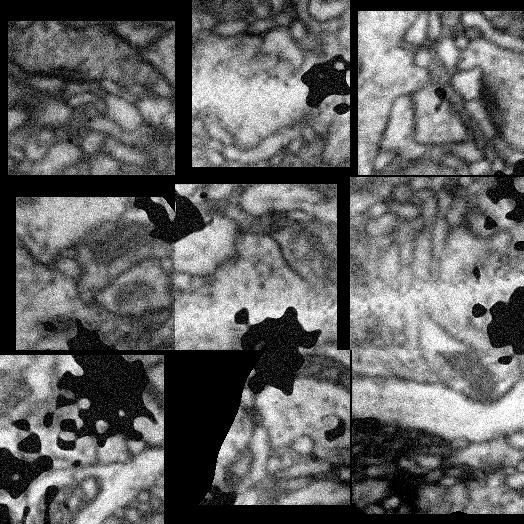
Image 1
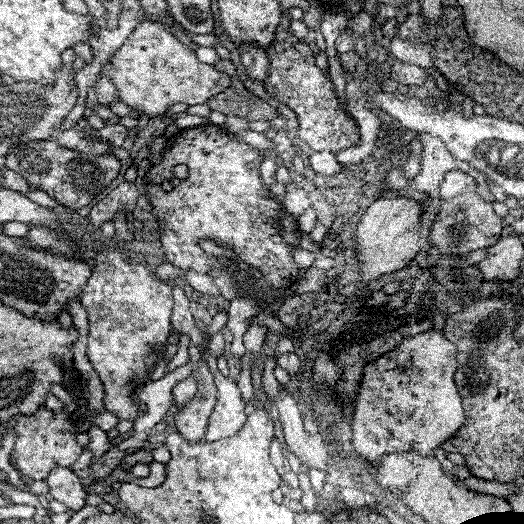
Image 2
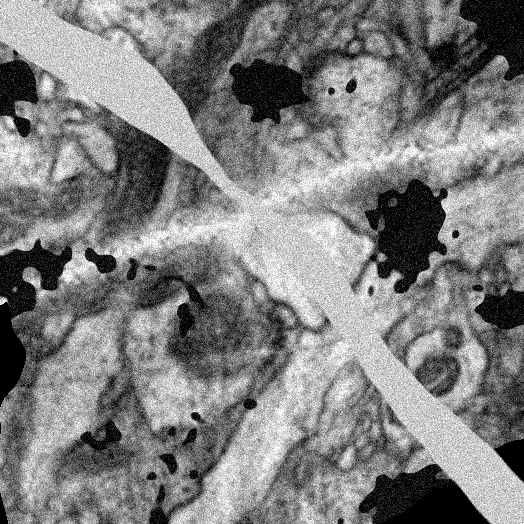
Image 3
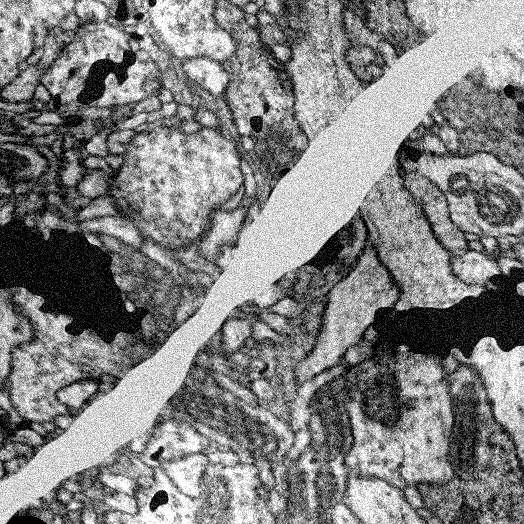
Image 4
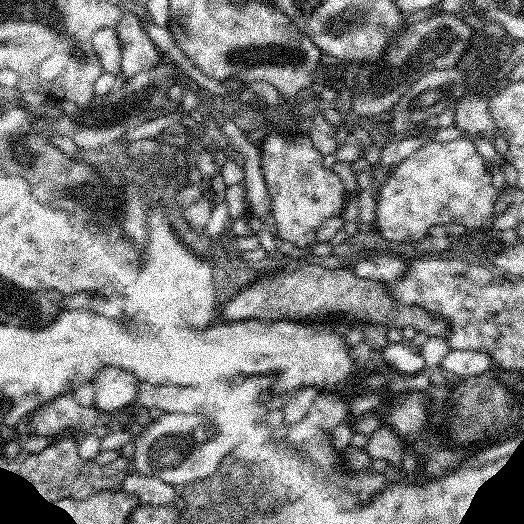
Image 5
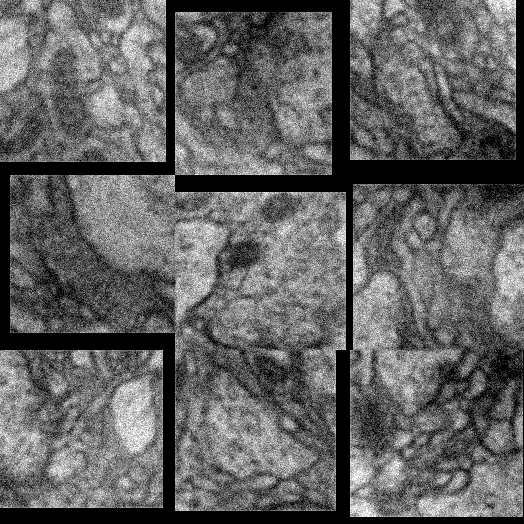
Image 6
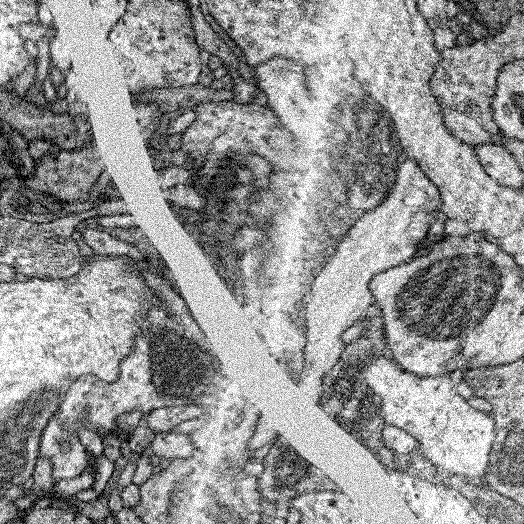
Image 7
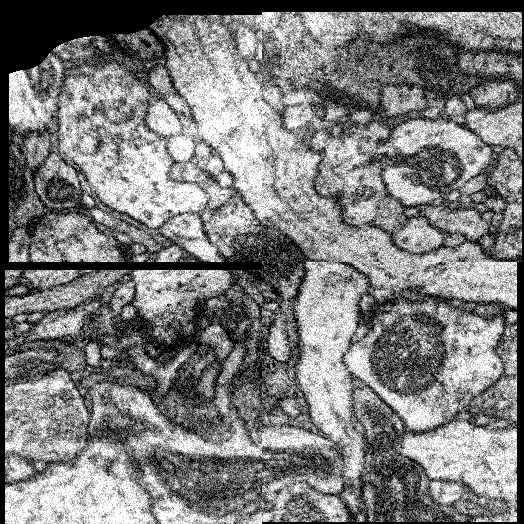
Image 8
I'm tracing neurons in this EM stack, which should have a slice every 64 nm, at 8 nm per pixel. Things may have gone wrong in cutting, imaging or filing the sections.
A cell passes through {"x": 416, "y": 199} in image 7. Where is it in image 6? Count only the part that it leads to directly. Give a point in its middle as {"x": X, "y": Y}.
{"x": 136, "y": 408}

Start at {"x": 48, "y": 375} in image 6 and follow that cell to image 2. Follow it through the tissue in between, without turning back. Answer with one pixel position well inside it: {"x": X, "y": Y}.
{"x": 297, "y": 202}

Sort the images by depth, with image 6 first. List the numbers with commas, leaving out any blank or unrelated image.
6, 2, 1, 5, 4, 3, 8, 7

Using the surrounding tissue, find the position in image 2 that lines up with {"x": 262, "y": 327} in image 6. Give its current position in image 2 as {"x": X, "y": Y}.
{"x": 517, "y": 456}

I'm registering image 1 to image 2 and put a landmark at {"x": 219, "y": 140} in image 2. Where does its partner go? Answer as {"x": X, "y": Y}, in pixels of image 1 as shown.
{"x": 281, "y": 118}

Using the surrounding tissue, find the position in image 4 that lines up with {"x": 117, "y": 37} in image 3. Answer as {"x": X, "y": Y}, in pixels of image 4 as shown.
{"x": 64, "y": 397}

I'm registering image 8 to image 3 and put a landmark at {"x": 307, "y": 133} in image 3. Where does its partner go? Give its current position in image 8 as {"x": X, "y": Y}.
{"x": 218, "y": 325}

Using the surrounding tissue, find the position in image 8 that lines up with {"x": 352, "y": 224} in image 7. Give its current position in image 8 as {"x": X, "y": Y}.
{"x": 289, "y": 319}

